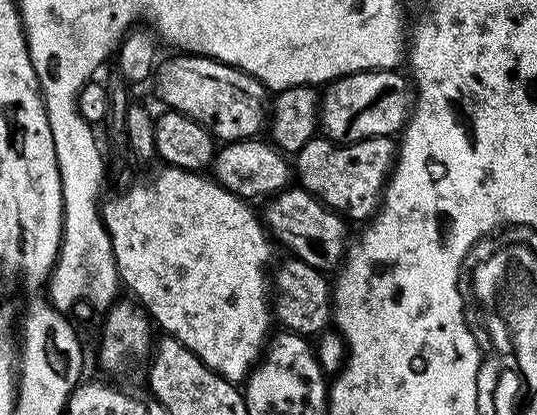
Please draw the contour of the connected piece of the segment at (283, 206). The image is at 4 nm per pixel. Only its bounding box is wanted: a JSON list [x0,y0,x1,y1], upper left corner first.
[261,188,349,272]

